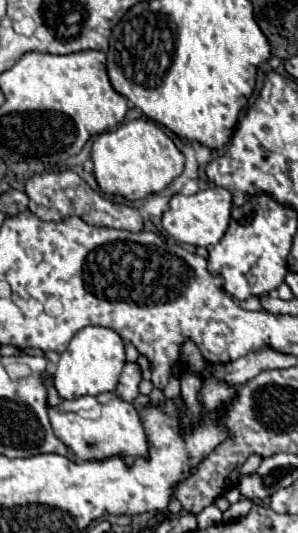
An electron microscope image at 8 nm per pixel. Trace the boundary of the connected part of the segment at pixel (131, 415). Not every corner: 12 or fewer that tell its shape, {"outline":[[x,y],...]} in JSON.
{"outline":[[114,391],[48,407],[82,461],[148,455],[138,411]]}

